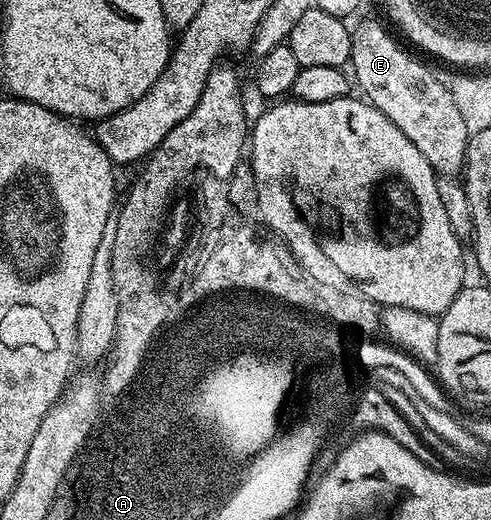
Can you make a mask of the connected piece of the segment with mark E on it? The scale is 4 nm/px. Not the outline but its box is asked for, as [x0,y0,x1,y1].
[350,20,470,175]

